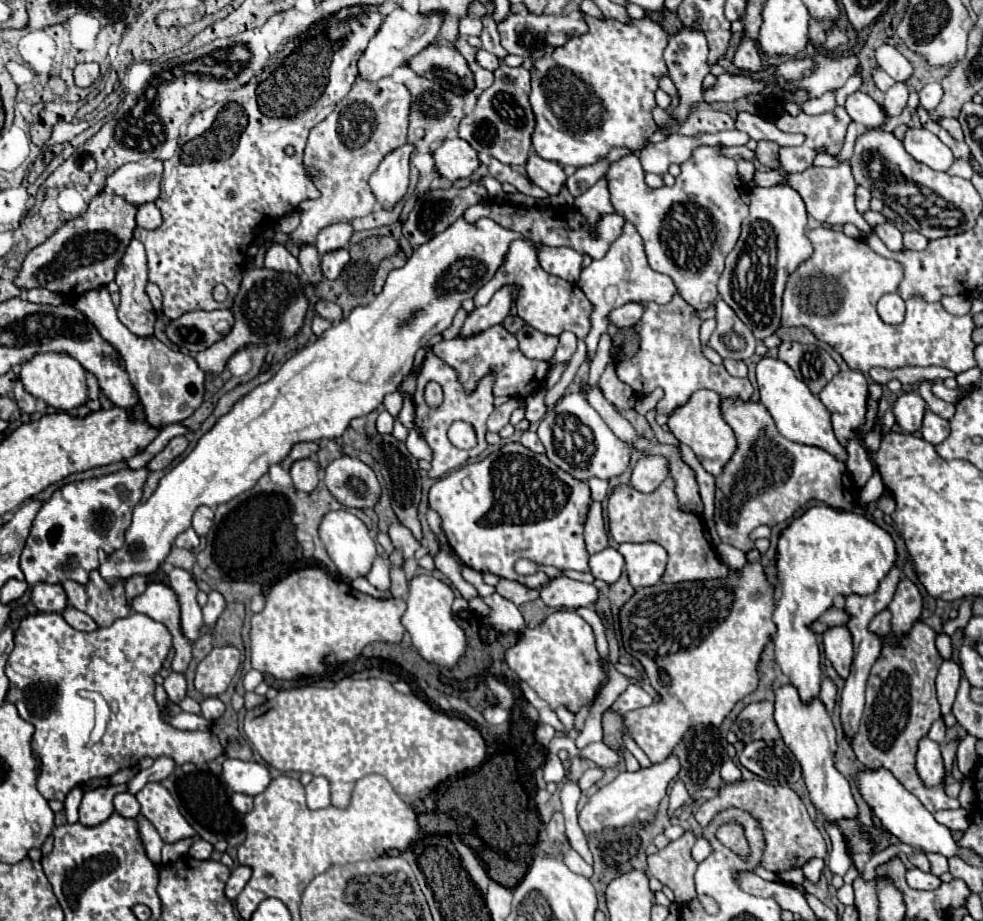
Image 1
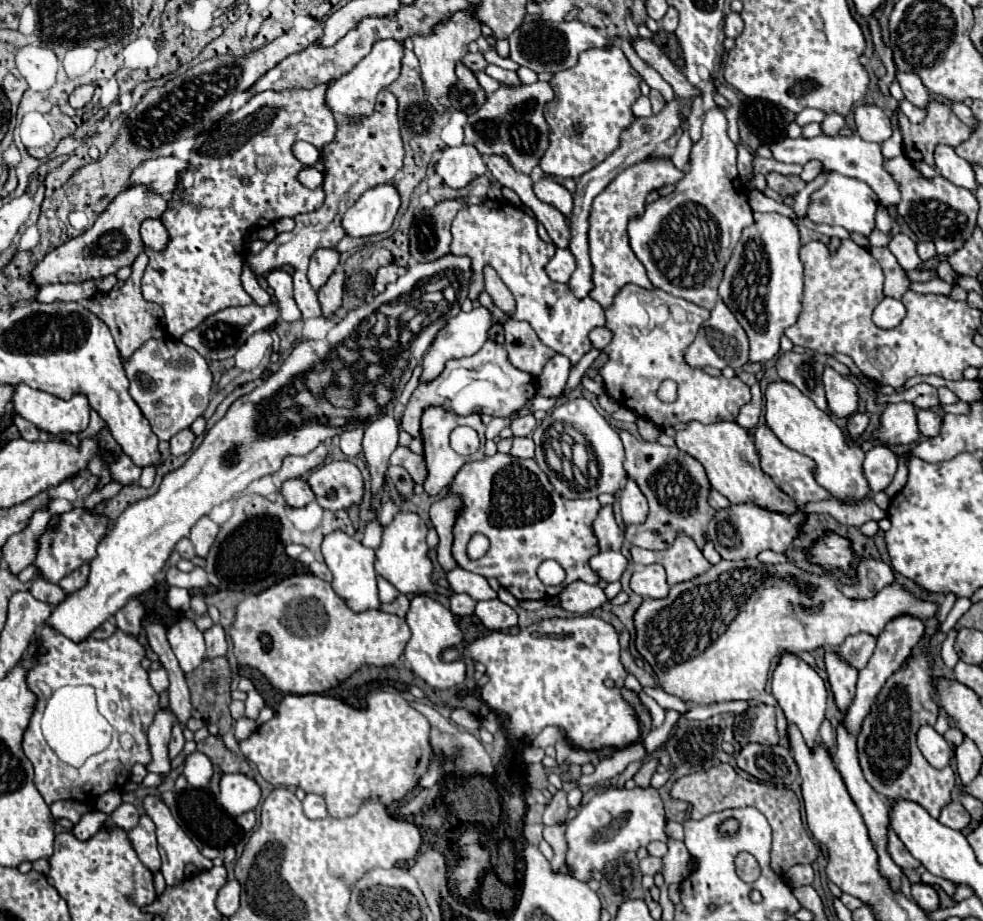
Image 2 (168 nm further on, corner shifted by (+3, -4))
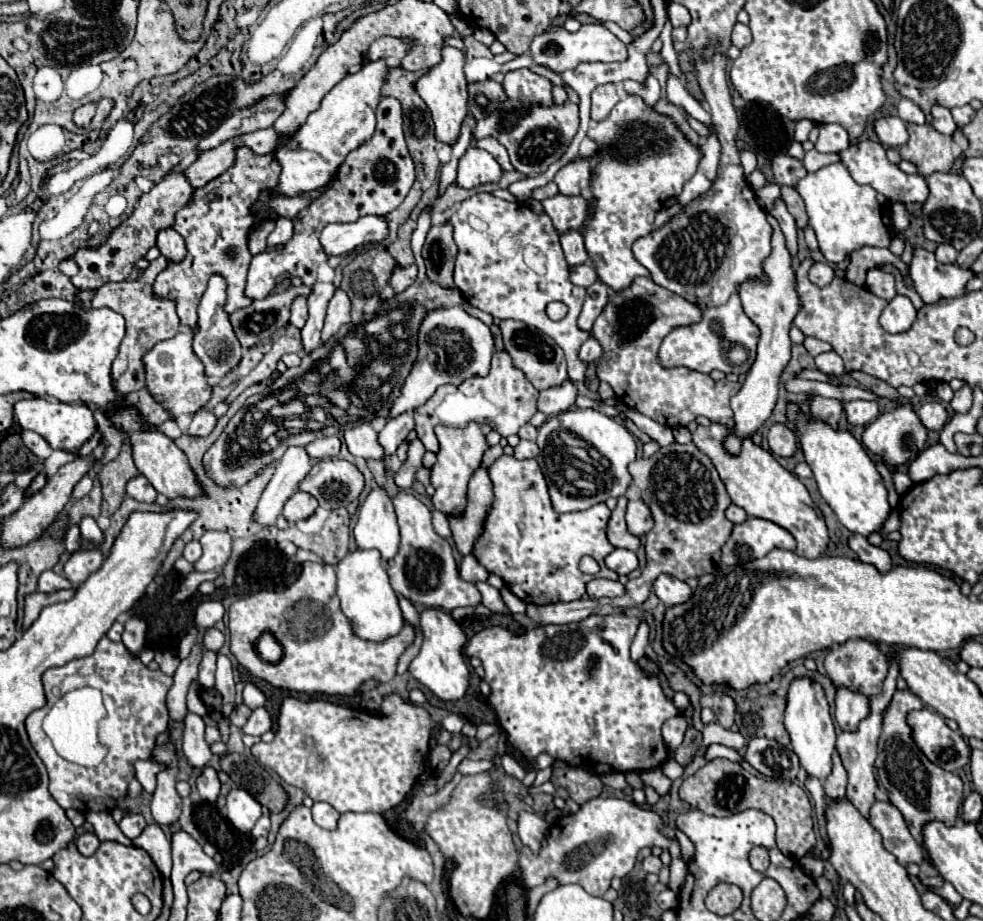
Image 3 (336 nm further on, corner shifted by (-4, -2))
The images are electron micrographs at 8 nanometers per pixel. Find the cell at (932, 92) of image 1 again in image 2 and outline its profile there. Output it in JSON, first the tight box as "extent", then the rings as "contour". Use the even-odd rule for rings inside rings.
{"extent":[899,100,925,122],"contour":[[[903,100],[901,104],[899,104],[899,108],[901,108],[901,112],[905,112],[905,116],[911,120],[911,122],[921,122],[923,118],[925,118],[925,108],[919,108],[919,106],[915,106],[915,104],[911,104],[909,100]]]}

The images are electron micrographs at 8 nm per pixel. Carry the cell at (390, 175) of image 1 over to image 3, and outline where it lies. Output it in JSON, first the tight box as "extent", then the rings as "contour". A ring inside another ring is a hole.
{"extent":[320,216,388,256],"contour":[[[362,216],[356,224],[328,224],[320,234],[320,244],[328,256],[340,256],[356,246],[380,242],[388,234],[382,216]]]}

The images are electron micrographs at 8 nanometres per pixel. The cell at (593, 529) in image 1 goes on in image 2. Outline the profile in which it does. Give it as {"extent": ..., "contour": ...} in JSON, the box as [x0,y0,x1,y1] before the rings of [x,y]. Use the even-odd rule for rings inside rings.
{"extent":[593,506,623,550],"contour":[[[603,506],[593,522],[593,534],[599,540],[599,550],[619,550],[623,544],[623,532],[613,518],[611,506]]]}

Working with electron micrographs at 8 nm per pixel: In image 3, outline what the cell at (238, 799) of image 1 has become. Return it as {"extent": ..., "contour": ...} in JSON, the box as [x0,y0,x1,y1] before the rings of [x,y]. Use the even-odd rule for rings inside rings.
{"extent":[252,814,270,838],"contour":[[[262,814],[262,818],[256,822],[254,830],[252,830],[252,836],[258,838],[258,836],[268,836],[270,832],[270,816],[268,814]]]}

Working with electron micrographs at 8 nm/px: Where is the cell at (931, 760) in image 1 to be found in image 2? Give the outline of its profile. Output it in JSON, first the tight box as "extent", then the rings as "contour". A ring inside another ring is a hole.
{"extent":[917,726,951,768],"contour":[[[921,726],[921,730],[917,732],[917,744],[921,754],[925,756],[925,760],[933,766],[933,768],[945,768],[949,764],[951,758],[951,746],[949,742],[937,734],[931,726]]]}

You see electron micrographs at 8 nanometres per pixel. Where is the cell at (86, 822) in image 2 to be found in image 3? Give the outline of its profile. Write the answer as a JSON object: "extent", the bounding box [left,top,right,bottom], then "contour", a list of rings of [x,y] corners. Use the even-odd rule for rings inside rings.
{"extent":[76,832,100,856],"contour":[[[86,832],[76,838],[76,848],[82,856],[92,856],[98,850],[98,846],[100,846],[100,840],[92,832]]]}

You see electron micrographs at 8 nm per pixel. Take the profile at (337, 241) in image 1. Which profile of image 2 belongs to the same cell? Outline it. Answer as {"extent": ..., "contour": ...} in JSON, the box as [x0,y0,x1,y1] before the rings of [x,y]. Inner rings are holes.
{"extent":[307,248,341,290],"contour":[[[335,248],[315,250],[315,254],[311,256],[309,274],[307,274],[307,278],[315,290],[321,288],[327,282],[327,278],[333,274],[333,270],[339,266],[339,258],[341,258],[341,254]]]}

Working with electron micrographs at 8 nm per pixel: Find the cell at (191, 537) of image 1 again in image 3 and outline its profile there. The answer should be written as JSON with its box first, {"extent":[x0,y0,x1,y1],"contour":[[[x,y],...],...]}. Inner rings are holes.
{"extent":[184,542,202,562],"contour":[[[188,542],[186,544],[186,548],[184,548],[184,558],[188,560],[188,562],[196,562],[198,558],[202,556],[202,546],[200,546],[200,542]]]}

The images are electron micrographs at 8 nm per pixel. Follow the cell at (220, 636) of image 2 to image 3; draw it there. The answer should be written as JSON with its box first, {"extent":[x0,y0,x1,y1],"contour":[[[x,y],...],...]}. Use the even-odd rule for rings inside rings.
{"extent":[216,654,234,716],"contour":[[[218,654],[218,670],[216,670],[216,690],[222,696],[222,712],[230,716],[234,710],[234,680],[232,680],[232,664],[224,654]]]}

